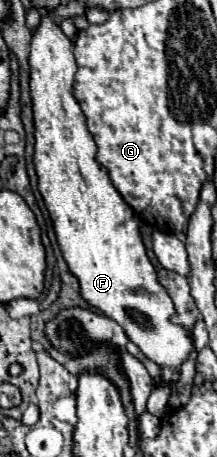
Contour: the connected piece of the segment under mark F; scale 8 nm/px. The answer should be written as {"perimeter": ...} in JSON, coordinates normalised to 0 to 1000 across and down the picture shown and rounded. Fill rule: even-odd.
{"perimeter":[[[203,35],[166,61],[166,79],[147,79],[138,114],[175,416],[230,464],[295,569],[369,617],[387,656],[571,713],[599,744],[728,801],[829,805],[894,766],[894,744],[866,744],[848,718],[811,718],[774,700],[793,691],[793,656],[737,630],[719,591],[673,560],[627,464],[544,425],[498,372],[442,350],[442,311],[396,280],[369,228],[332,210],[341,162],[332,92],[286,74],[249,39]]]}

